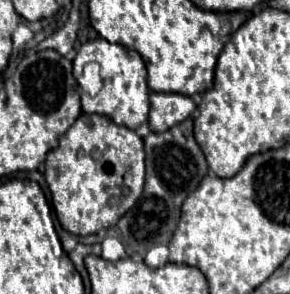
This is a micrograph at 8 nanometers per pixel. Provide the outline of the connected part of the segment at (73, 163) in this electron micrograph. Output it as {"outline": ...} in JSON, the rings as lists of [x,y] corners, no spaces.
{"outline":[[[81,114],[77,122],[59,138],[59,146],[47,154],[45,180],[51,190],[51,202],[61,226],[77,236],[97,234],[111,228],[139,200],[145,182],[145,150],[143,140],[129,128],[117,126],[99,114]]]}

